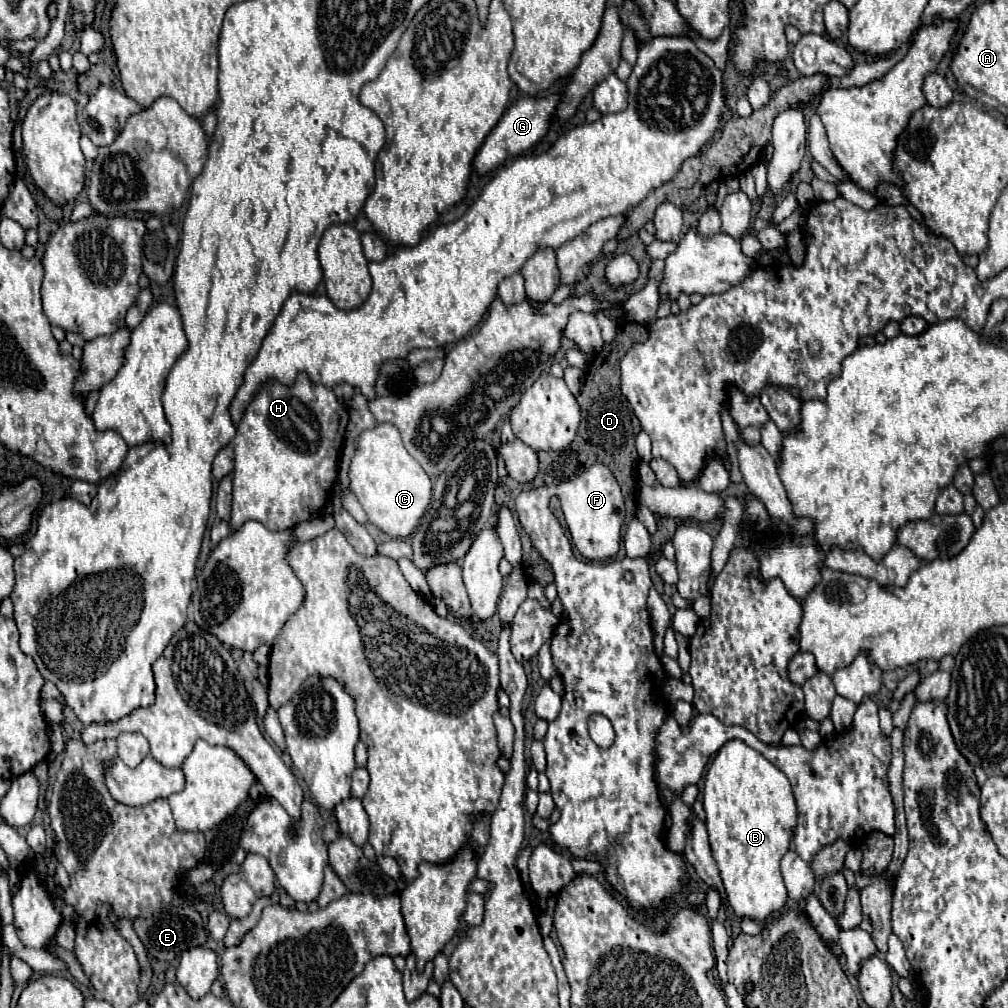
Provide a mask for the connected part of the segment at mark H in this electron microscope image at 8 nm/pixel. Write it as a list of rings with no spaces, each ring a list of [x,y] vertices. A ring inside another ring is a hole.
[[[298,373],[292,385],[282,385],[276,379],[268,379],[256,397],[244,409],[238,423],[234,445],[234,473],[232,473],[232,515],[230,525],[240,529],[242,523],[254,519],[266,525],[270,531],[286,531],[300,521],[314,519],[322,513],[322,507],[332,497],[332,485],[336,481],[338,453],[346,435],[348,411],[338,403],[332,389],[312,383],[306,373]]]

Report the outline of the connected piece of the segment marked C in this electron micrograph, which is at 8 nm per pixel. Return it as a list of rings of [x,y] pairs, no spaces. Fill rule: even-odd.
[[[380,423],[374,429],[360,433],[356,455],[350,463],[350,491],[364,507],[368,521],[390,537],[408,537],[416,531],[424,511],[432,499],[432,483],[426,471],[402,445],[400,433],[390,423]]]

